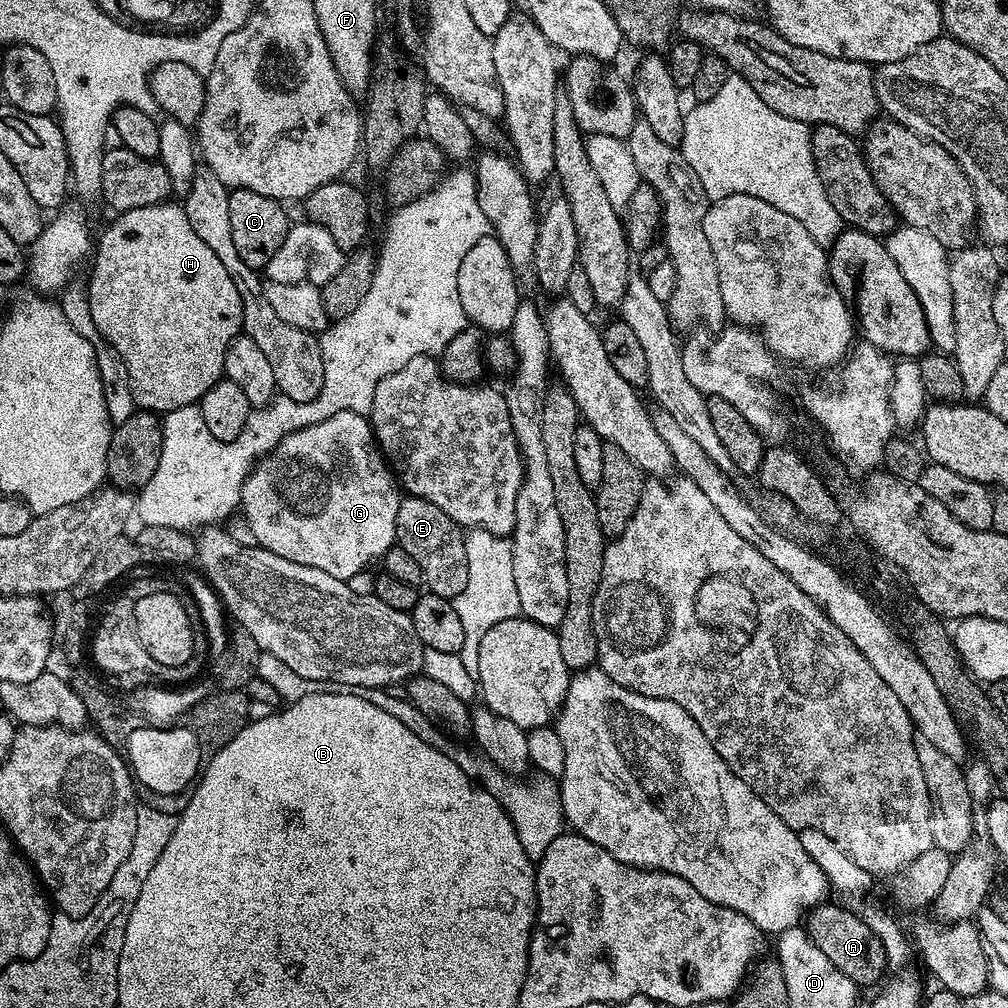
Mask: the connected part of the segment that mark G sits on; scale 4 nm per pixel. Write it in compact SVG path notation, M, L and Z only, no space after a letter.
M339 412L322 422L288 433L267 456L257 460L255 468L245 478L238 508L250 526L253 541L259 547L278 554L278 558L290 558L290 562L298 562L298 566L314 566L314 570L326 570L326 574L334 574L334 578L352 582L371 560L379 561L386 554L386 550L396 544L396 523L401 499L402 492L398 487L398 481L373 437L371 423L353 412Z

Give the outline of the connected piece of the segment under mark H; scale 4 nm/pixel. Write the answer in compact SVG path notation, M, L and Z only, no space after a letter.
M165 202L154 206L142 206L138 210L121 212L115 217L116 221L101 234L94 248L96 261L92 264L92 277L86 280L86 291L90 302L90 314L94 314L94 326L98 326L100 339L105 340L125 364L129 375L130 390L133 392L133 402L137 409L145 412L165 414L178 410L179 407L190 406L199 402L224 376L224 359L230 342L241 335L244 326L244 311L242 298L238 294L238 286L234 286L234 278L230 278L230 270L222 266L218 254L194 234L194 226L190 226L190 218L186 218L183 207L179 203Z

